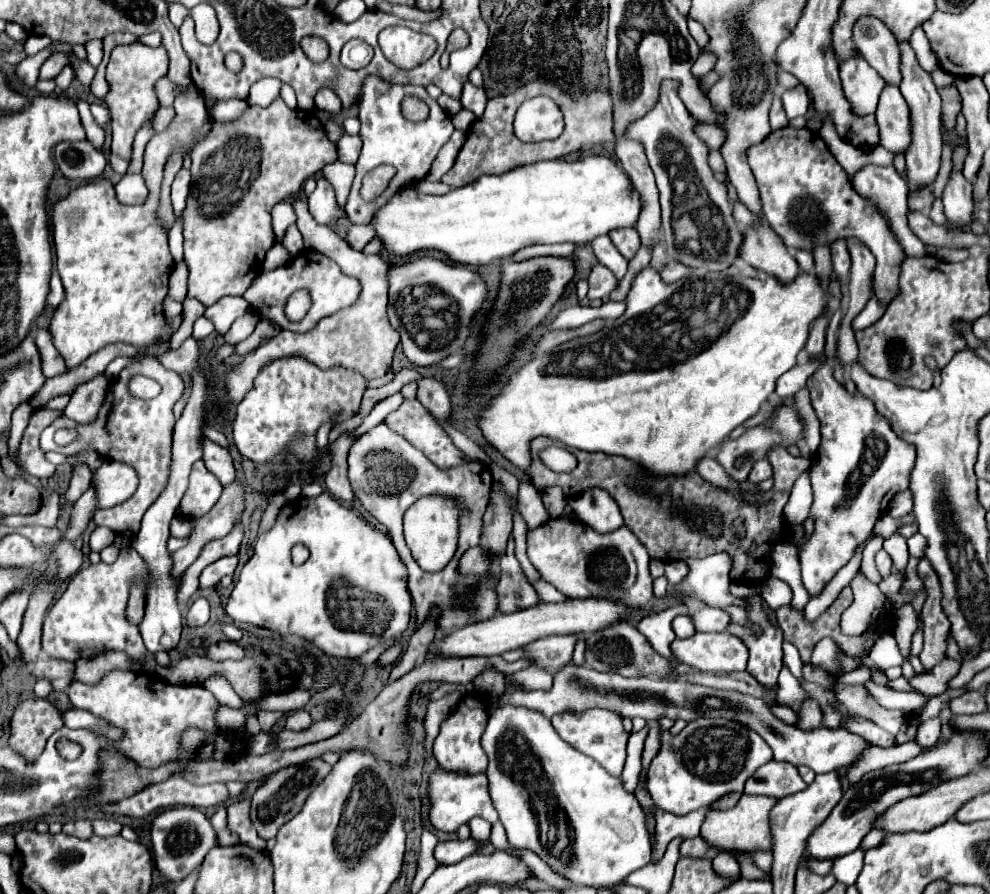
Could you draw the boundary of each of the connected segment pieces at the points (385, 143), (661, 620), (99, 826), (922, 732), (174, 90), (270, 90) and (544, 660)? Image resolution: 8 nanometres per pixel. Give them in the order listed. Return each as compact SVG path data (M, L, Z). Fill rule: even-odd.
M368 76L364 80L362 96L358 100L358 108L360 108L358 118L362 122L360 138L362 138L364 146L362 146L360 158L356 162L356 178L354 178L352 188L350 188L350 196L348 196L348 202L346 202L346 212L348 212L348 218L352 222L356 222L356 224L370 224L372 222L372 212L376 212L376 208L382 208L392 198L392 194L396 194L400 188L404 188L408 184L420 182L430 172L430 166L432 166L438 150L452 136L454 126L450 122L448 112L444 112L438 106L438 102L428 96L426 88L422 88L422 86L388 84L382 78L378 78L378 76ZM406 96L416 96L430 108L430 114L428 114L426 120L412 122L412 120L404 118L404 114L402 114L402 100ZM380 164L390 164L398 172L396 172L392 184L384 190L382 196L378 196L374 202L366 202L360 196L362 178L364 178L366 172L370 172L372 168L376 168Z
M672 604L666 610L658 612L658 614L648 614L646 618L642 618L638 622L638 630L648 638L648 642L654 646L654 650L658 650L658 654L668 656L672 662L672 654L670 654L670 644L674 640L674 632L670 628L672 620L678 614L688 614L688 606L684 604Z
M102 818L102 820L94 820L94 834L98 836L118 836L122 830L122 824L114 818Z
M934 718L934 720L928 720L924 722L920 728L918 728L918 734L916 734L916 742L926 750L926 748L932 748L938 738L940 738L940 718Z
M165 76L161 78L155 85L155 92L160 106L171 106L176 99L176 96L182 94L184 90L187 90L191 86L193 86L193 84L190 84L185 88L178 88L168 79L168 77Z
M262 78L250 88L248 104L250 106L254 106L254 104L268 106L268 104L272 104L272 100L276 100L280 96L280 88L282 88L282 82L278 78Z
M546 636L524 646L526 658L538 668L562 668L572 660L574 642L578 636Z

